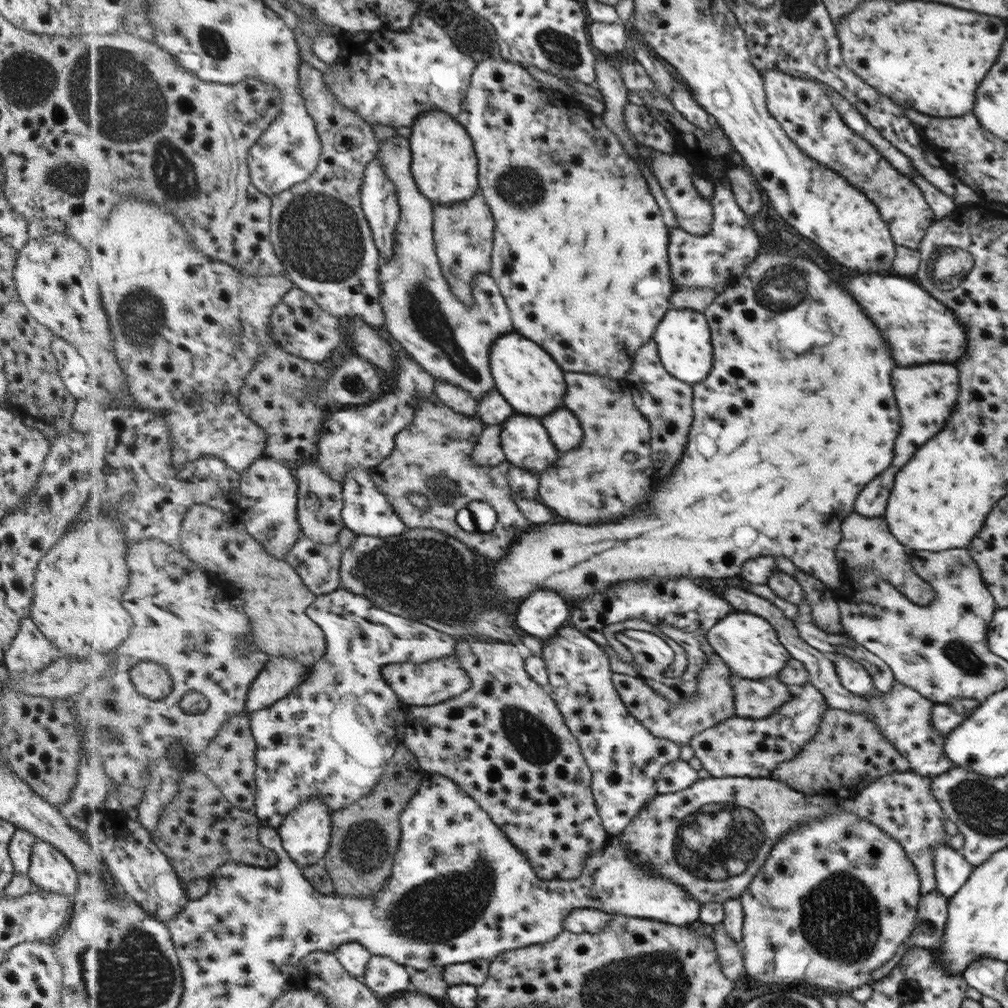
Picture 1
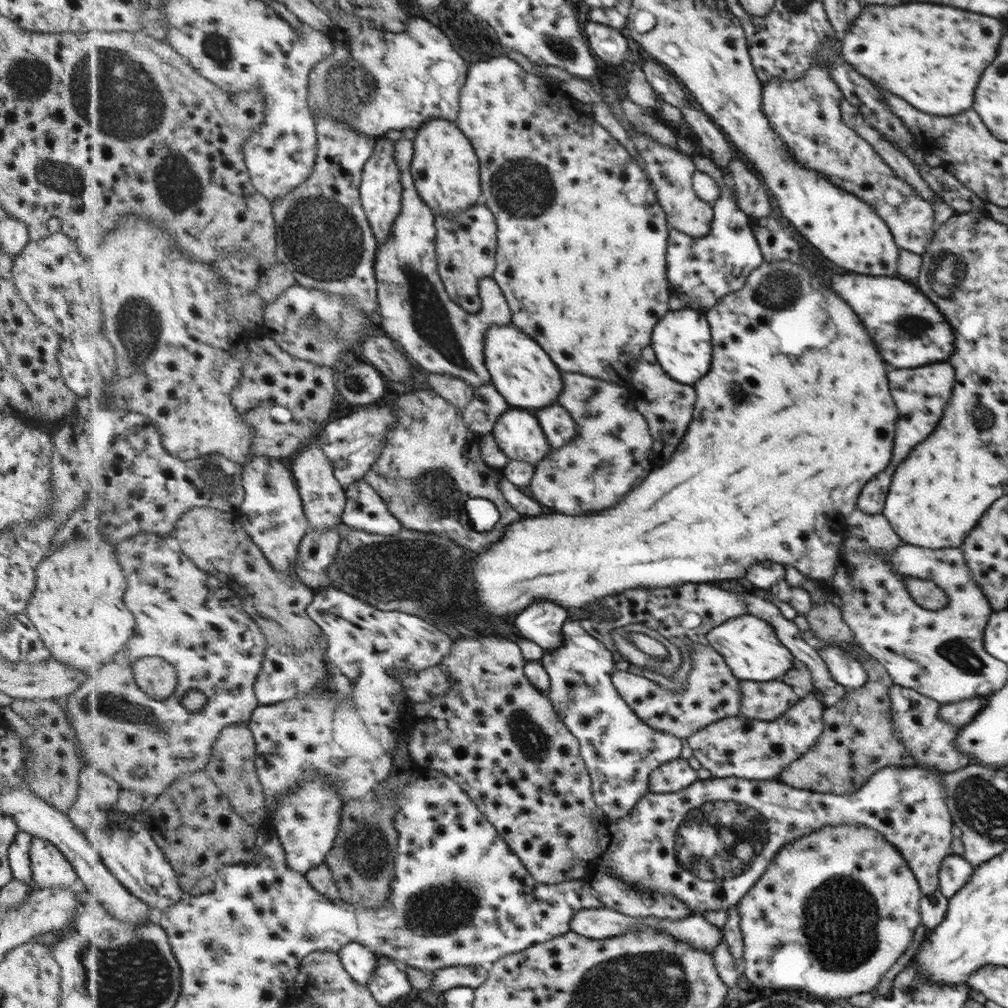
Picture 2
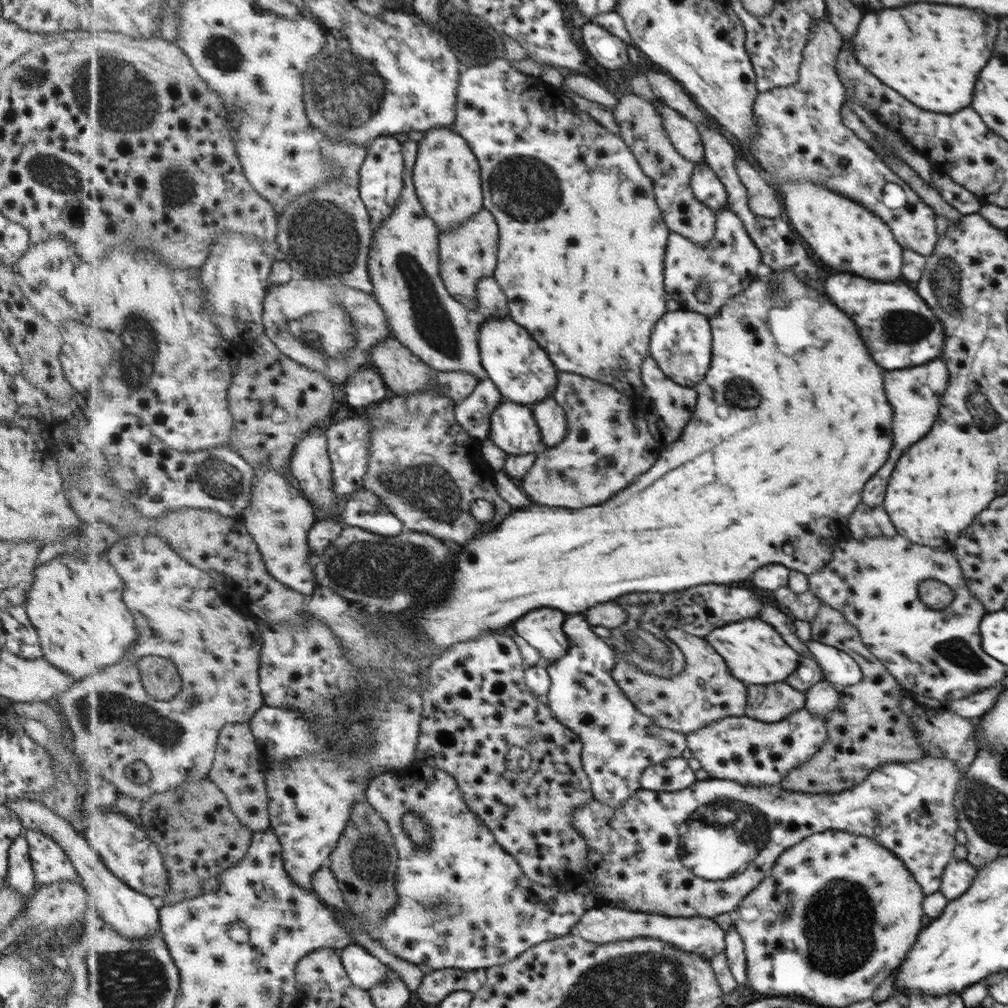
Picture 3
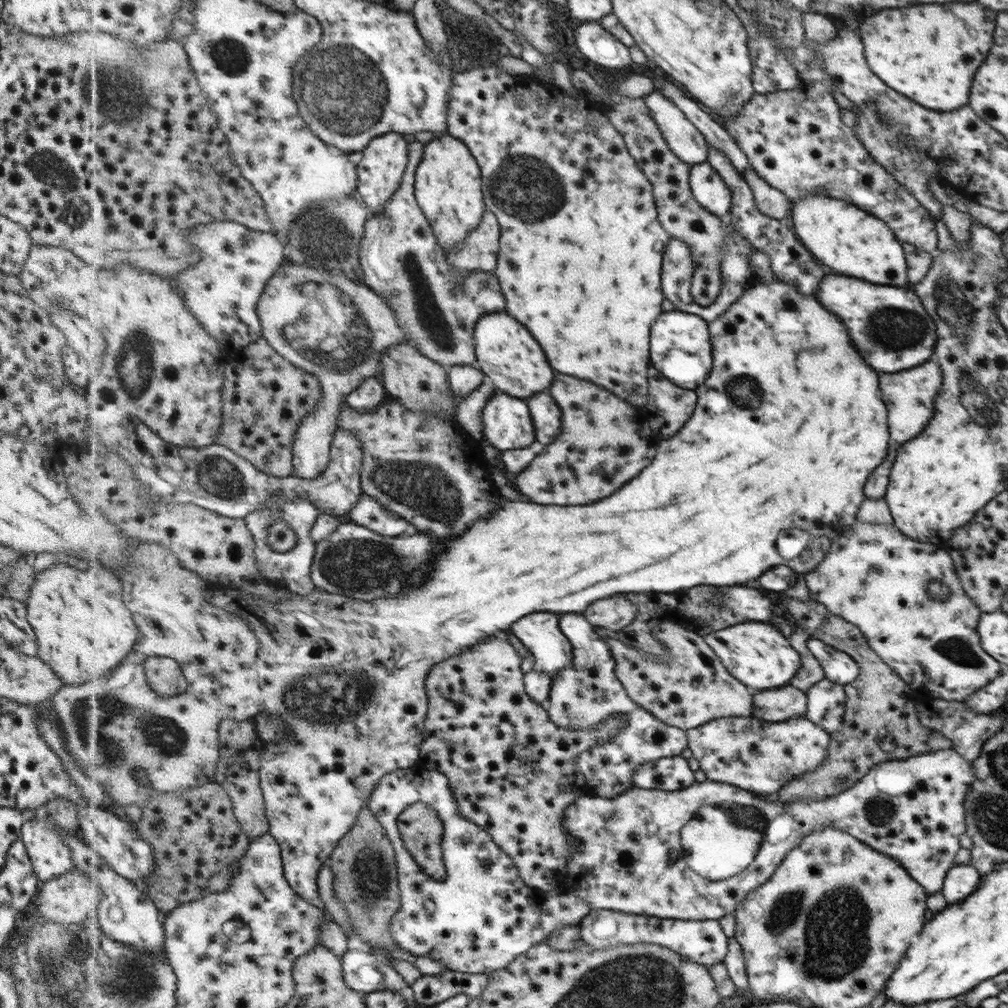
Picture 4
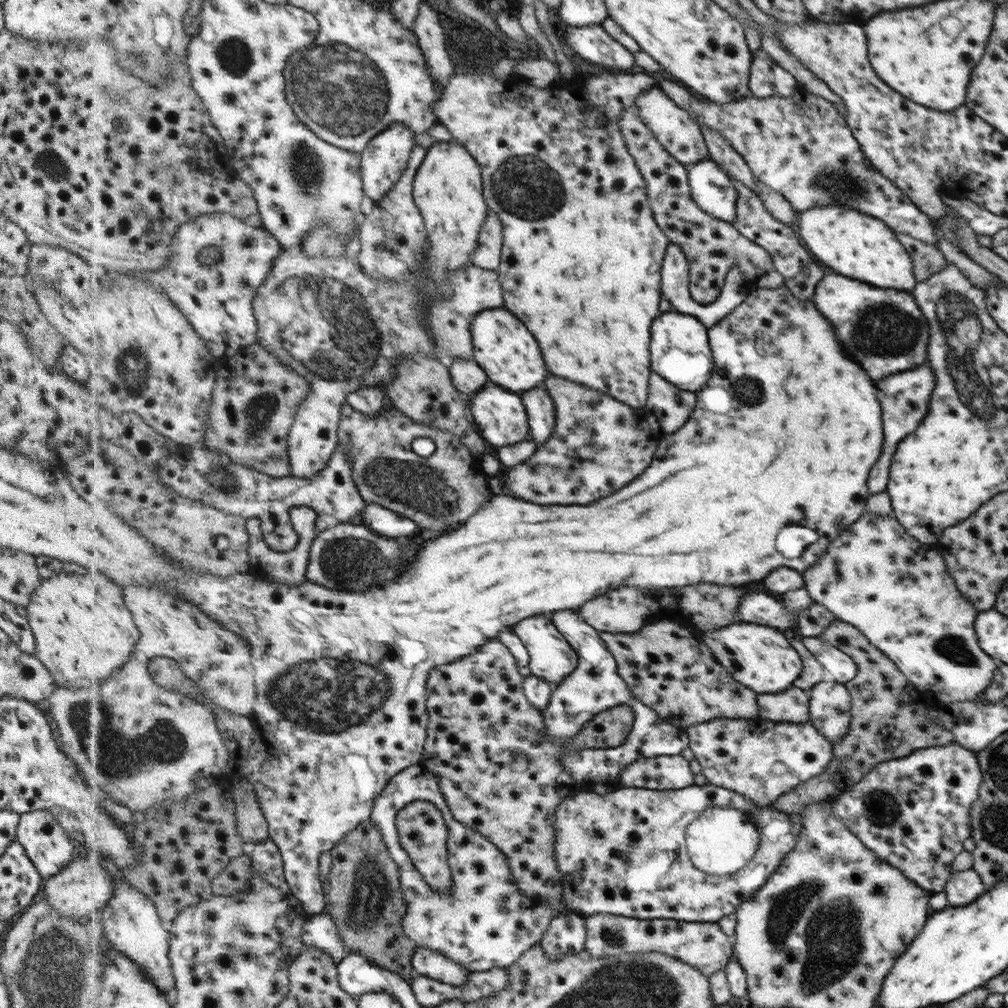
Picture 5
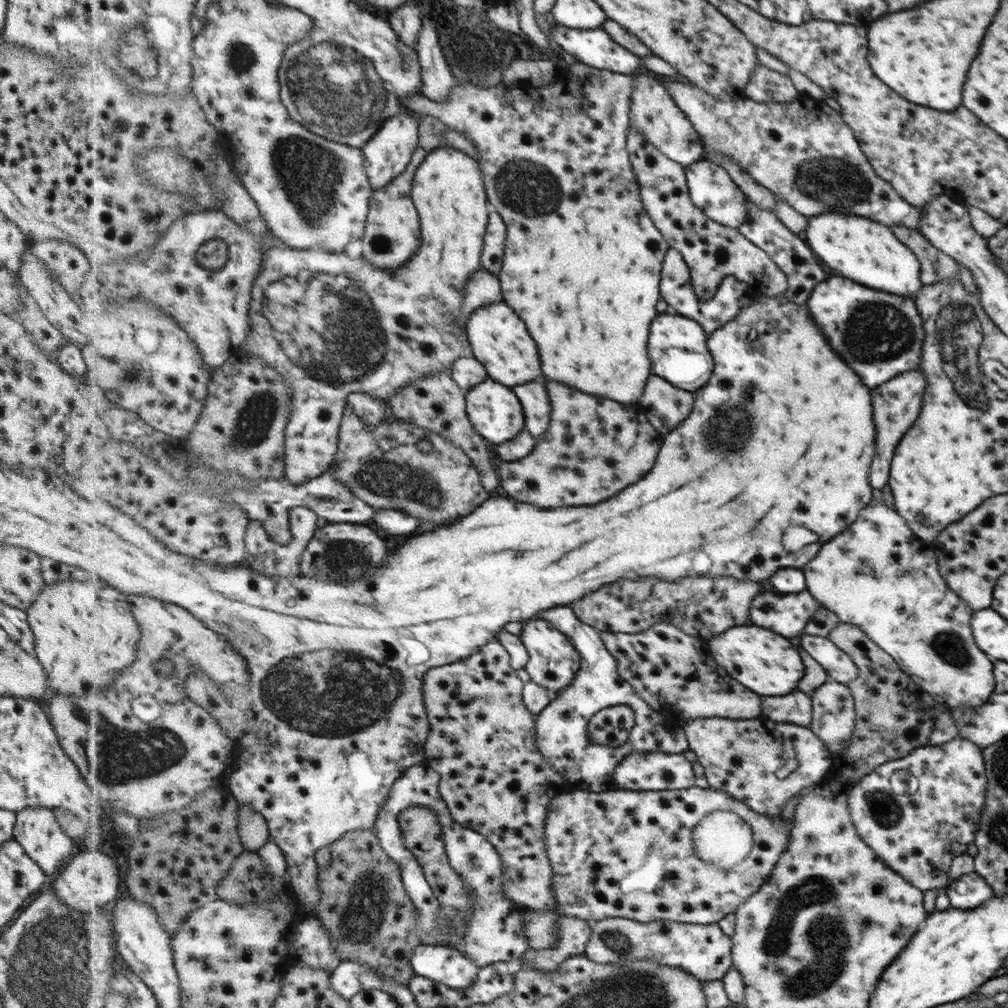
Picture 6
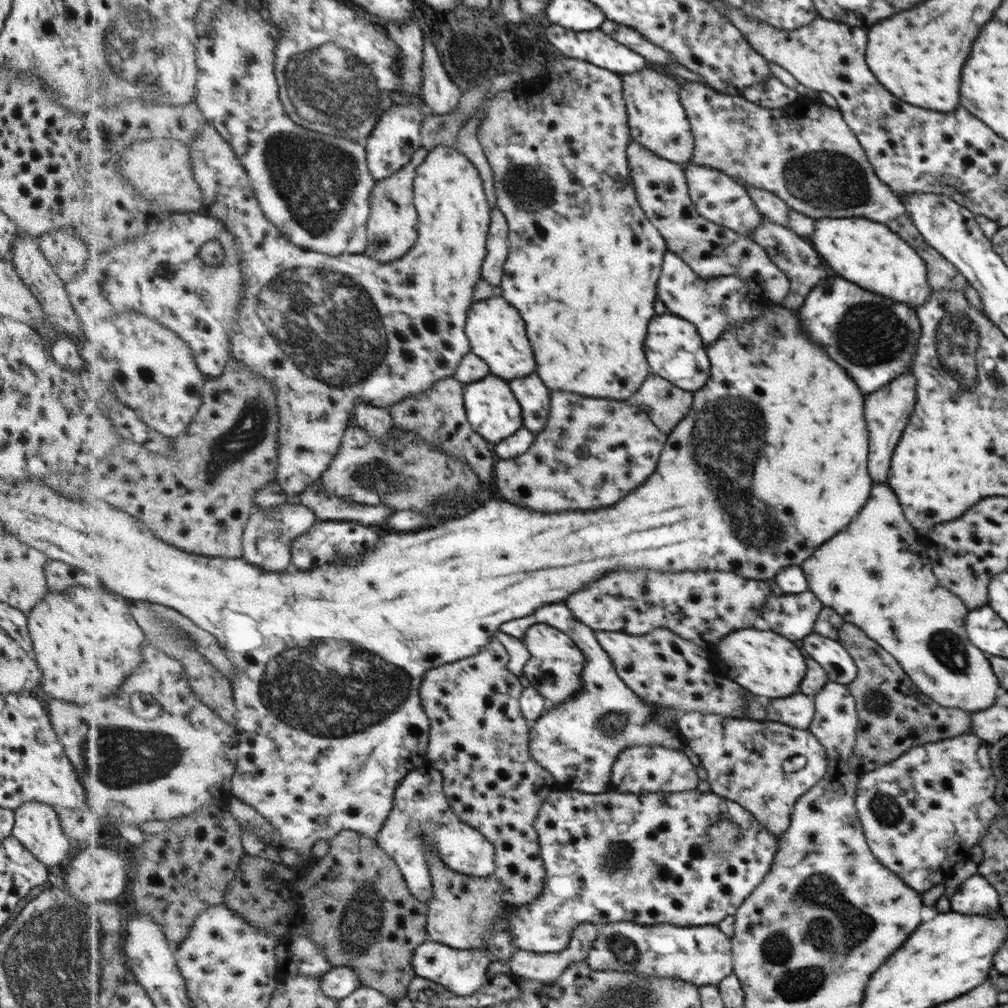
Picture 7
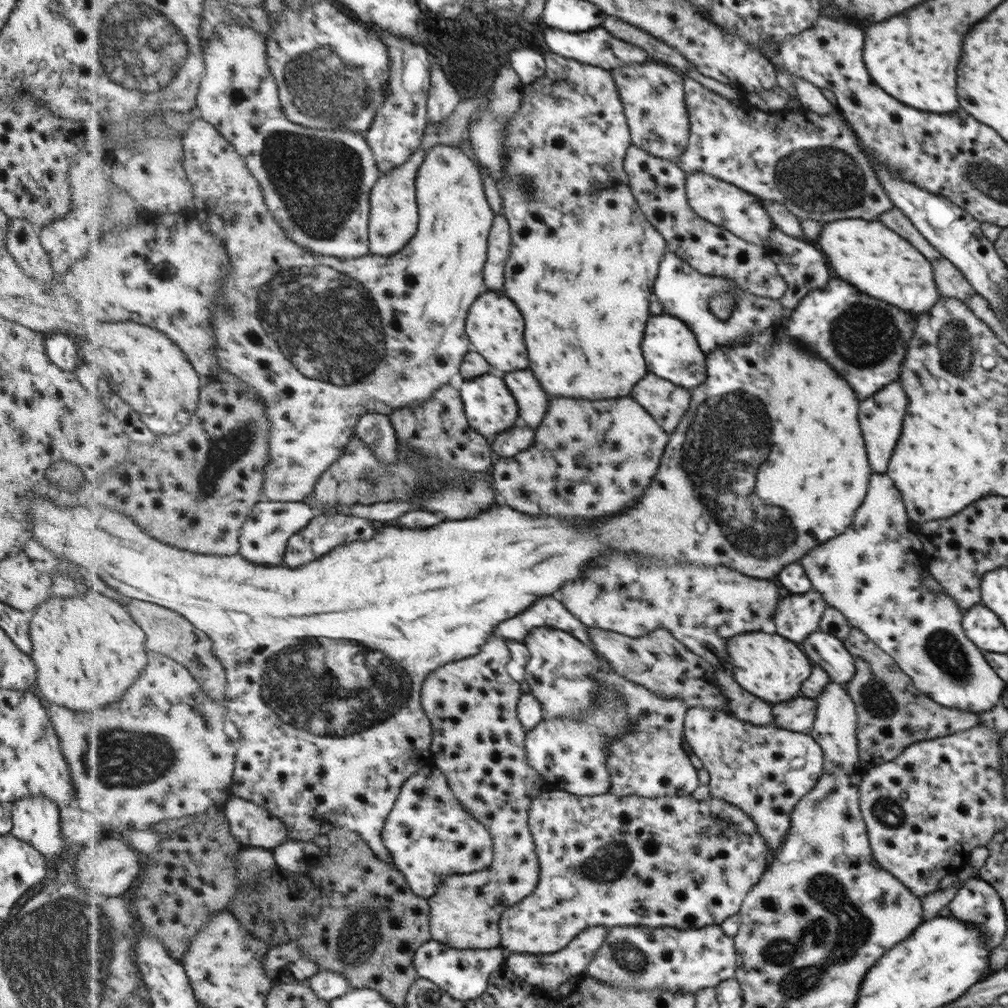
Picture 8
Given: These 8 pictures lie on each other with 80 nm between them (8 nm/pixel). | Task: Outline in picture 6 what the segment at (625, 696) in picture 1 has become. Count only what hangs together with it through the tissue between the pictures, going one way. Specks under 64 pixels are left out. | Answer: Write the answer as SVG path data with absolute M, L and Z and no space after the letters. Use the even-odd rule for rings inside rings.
M659 623L637 634L602 631L601 636L617 659L620 675L651 709L672 718L678 725L692 718L739 720L760 716L761 697L712 661L704 639L685 634L677 625Z

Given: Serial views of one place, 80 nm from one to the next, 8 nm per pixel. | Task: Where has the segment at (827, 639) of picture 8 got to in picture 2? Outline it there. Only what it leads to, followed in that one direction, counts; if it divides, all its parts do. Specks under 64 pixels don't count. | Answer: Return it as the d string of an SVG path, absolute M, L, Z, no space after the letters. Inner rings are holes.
M837 646L815 648L818 656L825 662L831 678L841 686L847 688L859 688L867 682L864 666L851 654L843 652Z

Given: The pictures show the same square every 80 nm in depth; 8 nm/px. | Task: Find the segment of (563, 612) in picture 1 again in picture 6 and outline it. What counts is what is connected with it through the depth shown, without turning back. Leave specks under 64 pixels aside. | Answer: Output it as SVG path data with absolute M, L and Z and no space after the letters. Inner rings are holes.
M529 619L521 631L522 641L525 643L530 654L527 670L531 680L548 688L553 696L557 696L565 690L576 678L583 662L580 652L569 640L569 637L555 628L551 622L545 619Z

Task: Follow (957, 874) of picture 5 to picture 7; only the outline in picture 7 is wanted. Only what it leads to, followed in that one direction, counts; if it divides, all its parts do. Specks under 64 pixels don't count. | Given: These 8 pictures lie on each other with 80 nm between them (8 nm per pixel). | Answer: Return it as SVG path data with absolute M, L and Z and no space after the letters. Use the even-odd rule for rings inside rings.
M979 874L962 880L948 901L950 911L961 915L989 916L1002 912L996 890Z

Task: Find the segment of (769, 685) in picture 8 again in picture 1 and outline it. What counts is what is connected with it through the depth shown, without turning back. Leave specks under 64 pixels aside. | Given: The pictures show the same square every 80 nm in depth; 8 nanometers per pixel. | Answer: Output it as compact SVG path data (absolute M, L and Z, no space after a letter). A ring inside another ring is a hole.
M753 613L728 614L708 632L708 641L732 672L746 679L776 676L791 658L788 649L776 636L774 628L764 618Z

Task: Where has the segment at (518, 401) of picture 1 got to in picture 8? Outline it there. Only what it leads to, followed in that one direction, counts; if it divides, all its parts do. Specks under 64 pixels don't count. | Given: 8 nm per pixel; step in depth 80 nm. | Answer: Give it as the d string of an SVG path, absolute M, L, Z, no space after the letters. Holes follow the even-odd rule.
M488 290L473 303L466 323L473 350L481 353L497 373L529 368L529 352L525 344L525 320L516 301L500 290Z

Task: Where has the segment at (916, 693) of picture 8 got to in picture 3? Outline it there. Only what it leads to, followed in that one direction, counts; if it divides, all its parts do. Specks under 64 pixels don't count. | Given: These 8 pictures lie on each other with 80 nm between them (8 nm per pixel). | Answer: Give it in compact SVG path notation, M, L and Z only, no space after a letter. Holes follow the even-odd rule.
M823 601L809 623L809 639L848 654L859 665L863 681L840 688L839 704L824 720L827 731L823 746L811 759L789 771L780 787L789 792L838 793L864 782L881 764L914 762L923 757L923 749L910 725L911 718L900 711L902 686L868 651L857 629Z

